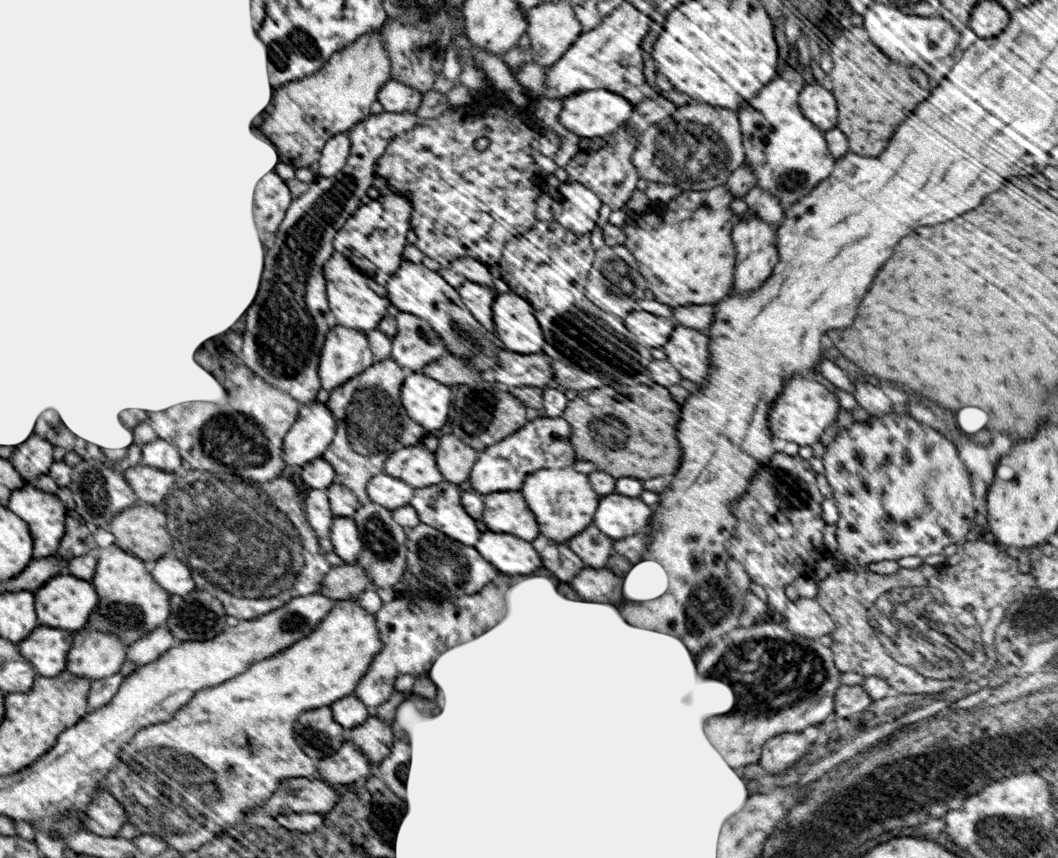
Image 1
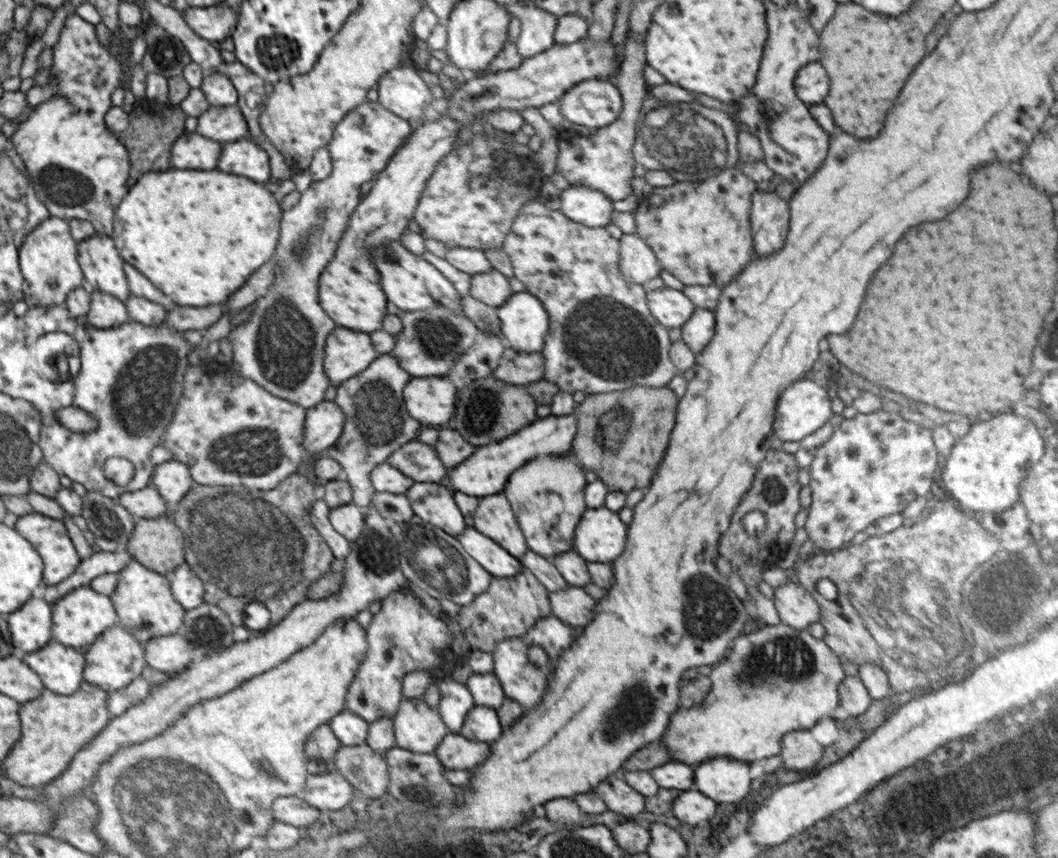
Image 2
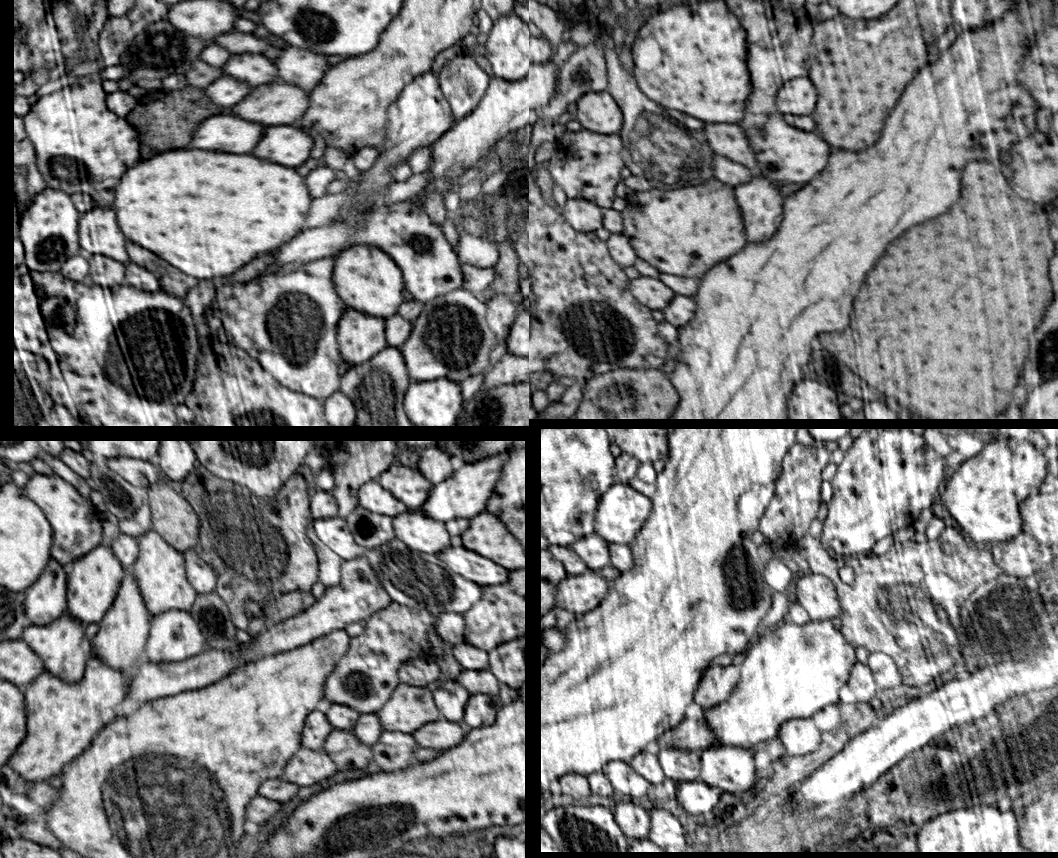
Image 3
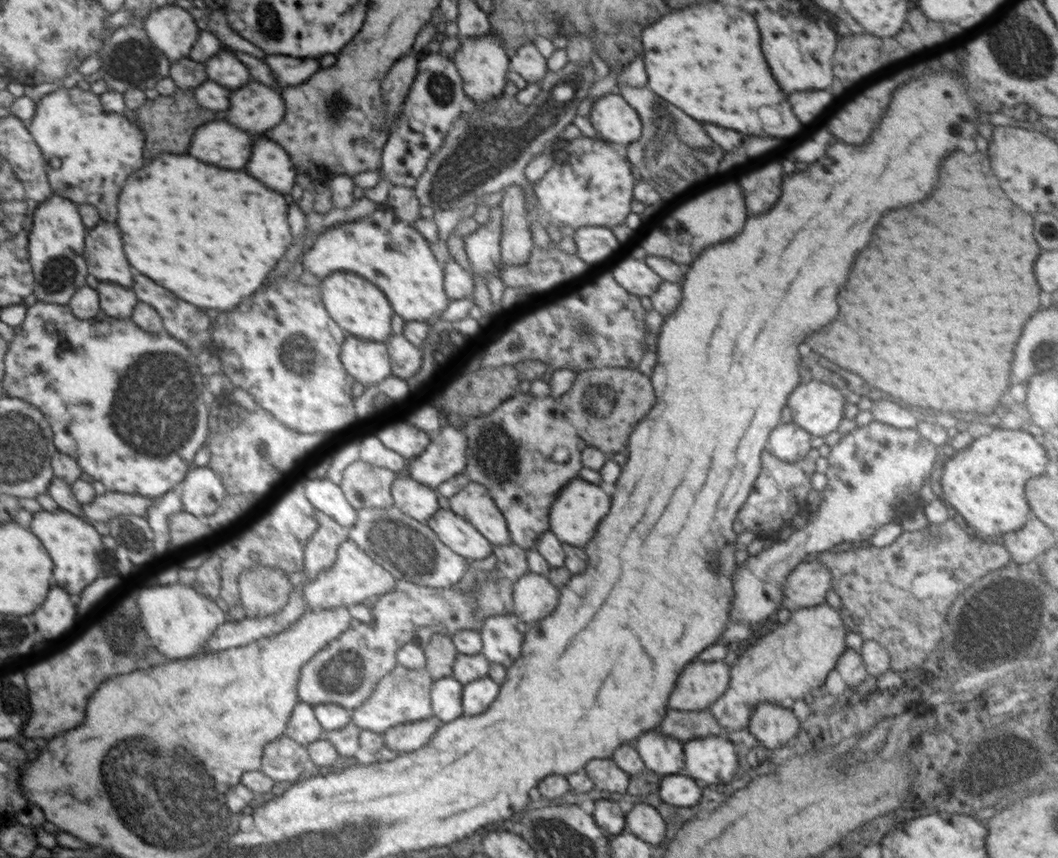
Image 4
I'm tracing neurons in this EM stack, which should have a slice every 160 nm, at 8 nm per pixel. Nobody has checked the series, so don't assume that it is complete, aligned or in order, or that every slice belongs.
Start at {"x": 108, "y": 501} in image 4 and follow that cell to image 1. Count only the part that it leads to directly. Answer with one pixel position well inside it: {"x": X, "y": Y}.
{"x": 150, "y": 486}

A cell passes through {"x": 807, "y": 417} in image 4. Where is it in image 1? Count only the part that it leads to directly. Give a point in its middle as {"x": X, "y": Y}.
{"x": 807, "y": 408}

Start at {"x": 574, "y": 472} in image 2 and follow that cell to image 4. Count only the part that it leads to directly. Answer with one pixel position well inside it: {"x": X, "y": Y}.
{"x": 511, "y": 454}

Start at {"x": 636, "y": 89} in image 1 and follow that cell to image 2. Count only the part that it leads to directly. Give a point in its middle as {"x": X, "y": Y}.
{"x": 352, "y": 295}

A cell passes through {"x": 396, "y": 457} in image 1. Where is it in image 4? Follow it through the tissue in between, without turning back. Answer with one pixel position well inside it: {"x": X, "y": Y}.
{"x": 403, "y": 439}

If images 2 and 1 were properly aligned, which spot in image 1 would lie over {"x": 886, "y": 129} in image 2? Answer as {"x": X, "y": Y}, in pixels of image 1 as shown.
{"x": 893, "y": 149}

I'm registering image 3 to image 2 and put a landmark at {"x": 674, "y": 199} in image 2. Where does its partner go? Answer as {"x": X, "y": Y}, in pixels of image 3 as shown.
{"x": 657, "y": 204}

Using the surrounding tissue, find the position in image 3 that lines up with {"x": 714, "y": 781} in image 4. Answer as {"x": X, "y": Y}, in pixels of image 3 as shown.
{"x": 728, "y": 785}

